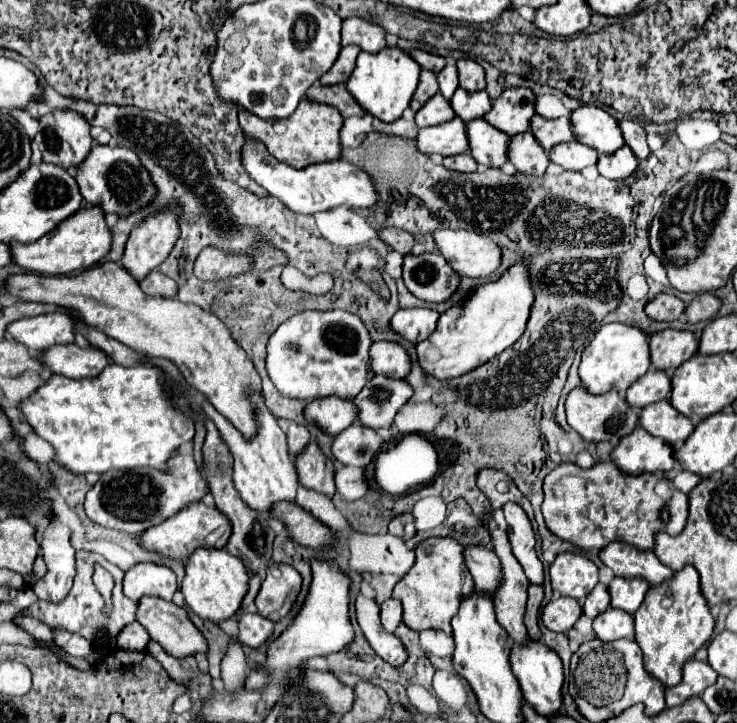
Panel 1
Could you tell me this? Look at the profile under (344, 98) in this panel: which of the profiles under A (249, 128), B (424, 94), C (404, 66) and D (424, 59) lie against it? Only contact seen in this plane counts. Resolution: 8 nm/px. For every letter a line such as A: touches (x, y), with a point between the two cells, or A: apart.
A: touches (326, 105)
B: apart
C: touches (355, 99)
D: apart

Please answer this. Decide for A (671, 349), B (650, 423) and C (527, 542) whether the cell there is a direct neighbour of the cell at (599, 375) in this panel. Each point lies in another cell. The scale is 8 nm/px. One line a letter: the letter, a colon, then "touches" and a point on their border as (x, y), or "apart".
A: touches (649, 352)
B: apart
C: apart

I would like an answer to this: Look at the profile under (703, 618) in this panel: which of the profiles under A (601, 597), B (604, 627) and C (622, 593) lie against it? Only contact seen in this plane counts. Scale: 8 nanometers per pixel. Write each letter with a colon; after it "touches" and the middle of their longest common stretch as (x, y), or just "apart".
A: apart
B: touches (633, 626)
C: touches (642, 600)

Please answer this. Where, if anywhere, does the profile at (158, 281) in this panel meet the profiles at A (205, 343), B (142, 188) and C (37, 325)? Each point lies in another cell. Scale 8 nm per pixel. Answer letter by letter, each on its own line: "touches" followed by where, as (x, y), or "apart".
A: touches (154, 296)
B: apart
C: apart

